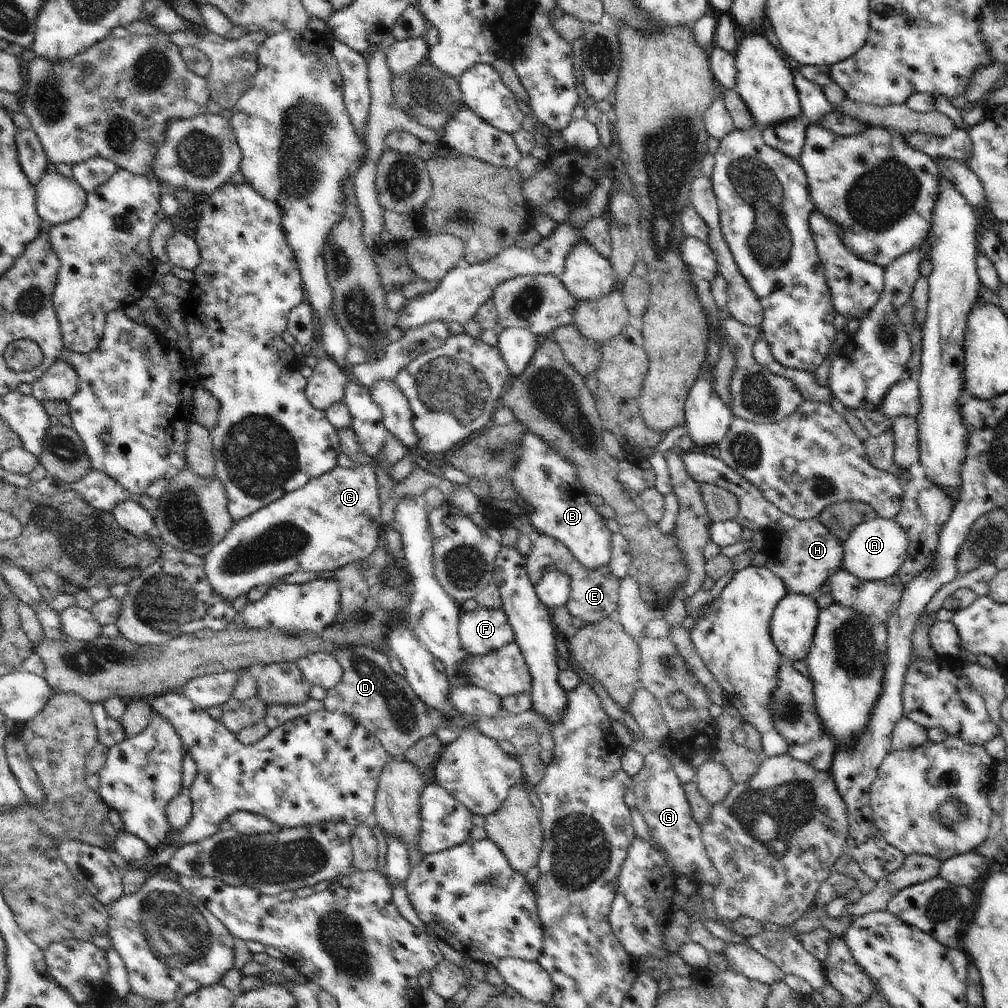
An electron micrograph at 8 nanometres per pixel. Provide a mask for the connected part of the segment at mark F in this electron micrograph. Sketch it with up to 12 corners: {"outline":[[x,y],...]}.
{"outline":[[478,606],[459,618],[459,639],[484,656],[514,641],[502,609]]}

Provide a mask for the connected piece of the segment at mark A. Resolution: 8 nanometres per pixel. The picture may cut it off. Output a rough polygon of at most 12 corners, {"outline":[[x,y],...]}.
{"outline":[[894,519],[859,524],[843,542],[844,571],[893,577],[908,535]]}

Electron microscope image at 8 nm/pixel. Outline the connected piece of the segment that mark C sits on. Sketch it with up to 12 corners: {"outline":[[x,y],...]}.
{"outline":[[336,465],[205,556],[232,605],[376,550],[374,465]]}

